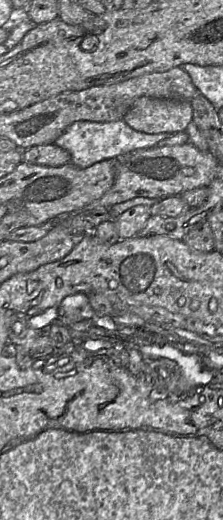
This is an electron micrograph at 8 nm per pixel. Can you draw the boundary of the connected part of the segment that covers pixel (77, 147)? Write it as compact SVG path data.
M123 120L112 122L77 121L66 128L54 144L66 149L71 155L71 163L87 168L95 163L114 159L119 155L144 148L155 147L158 142L175 133L146 134L132 129Z

